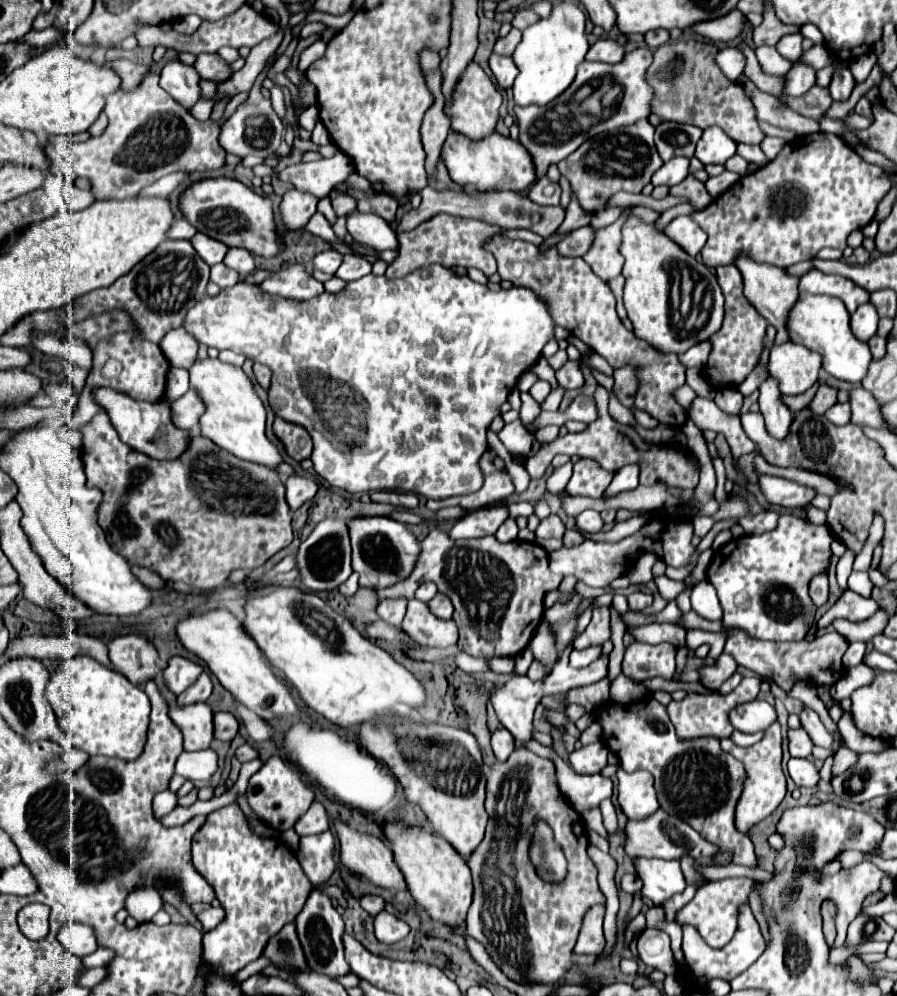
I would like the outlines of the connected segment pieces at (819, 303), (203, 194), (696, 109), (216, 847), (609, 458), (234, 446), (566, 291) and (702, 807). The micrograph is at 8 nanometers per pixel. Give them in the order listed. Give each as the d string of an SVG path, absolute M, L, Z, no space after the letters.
M801 292L797 304L793 304L787 316L787 324L789 324L787 332L793 342L803 344L809 350L821 352L823 370L827 370L831 376L839 380L847 380L847 382L863 380L871 364L871 352L865 342L853 338L853 332L849 330L849 312L845 310L845 304L839 302L839 298L811 296L811 294Z
M205 178L193 182L179 198L179 210L197 232L203 232L223 244L239 246L259 256L275 256L283 244L275 232L271 200L255 194L251 188L233 178Z
M679 40L679 42L667 42L659 46L653 54L653 62L647 68L647 82L653 88L653 100L651 100L651 114L657 114L661 120L671 120L671 122L681 122L681 124L693 124L701 130L709 126L719 126L725 130L729 138L735 142L747 142L747 144L759 144L765 134L759 128L757 116L755 116L755 106L751 98L745 94L743 86L729 80L719 66L715 64L719 48L715 44L707 42L697 42L697 40Z
M231 804L209 814L205 826L193 838L191 852L197 872L215 888L217 898L221 900L221 906L227 912L225 920L215 930L203 936L203 960L211 964L213 970L219 974L235 974L249 962L257 960L269 938L275 936L287 922L293 922L293 918L305 906L305 900L309 898L313 884L307 880L297 856L283 842L257 838L255 834L251 834L239 804Z
M599 384L595 390L595 402L599 408L599 418L587 426L581 434L565 434L549 444L541 444L537 454L525 460L525 470L529 472L531 480L539 480L545 476L547 468L551 466L551 460L555 454L567 454L567 456L581 456L595 460L601 468L617 472L625 464L639 464L641 466L641 486L653 486L653 484L665 484L665 486L679 486L679 488L695 488L699 482L699 472L687 462L687 454L683 450L671 448L671 446L655 446L647 444L639 438L639 434L621 422L617 422L609 410L609 392Z
M197 358L187 372L191 388L195 388L197 396L205 404L205 412L199 418L201 434L205 438L211 438L217 446L229 450L233 456L241 460L275 468L283 458L265 436L265 406L255 394L253 384L245 376L245 372L239 366L223 364L217 358Z
M493 234L485 242L485 250L489 250L499 266L499 276L503 280L511 280L515 286L529 288L539 294L555 320L555 324L567 328L575 338L583 340L591 350L601 354L613 368L633 366L639 387L635 396L634 407L657 418L661 424L671 428L681 428L687 420L687 410L675 402L671 396L675 388L685 384L685 366L679 362L677 354L661 354L653 350L647 342L635 338L619 320L615 312L615 296L607 282L601 282L583 262L583 258L567 258L555 252L539 252L537 246L511 240L505 234Z
M655 698L629 704L605 702L593 714L603 728L603 744L619 756L623 770L649 770L655 776L655 790L665 812L689 822L701 838L715 844L719 852L731 852L731 864L757 866L751 838L741 834L733 822L733 806L741 794L745 770L739 760L721 750L717 738L679 740L665 714L665 706Z

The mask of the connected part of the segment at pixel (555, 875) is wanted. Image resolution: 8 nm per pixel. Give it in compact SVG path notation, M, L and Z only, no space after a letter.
M537 822L535 828L535 840L533 840L533 850L531 858L537 866L537 874L543 880L549 882L559 882L567 874L567 862L563 850L553 842L553 834L545 822Z

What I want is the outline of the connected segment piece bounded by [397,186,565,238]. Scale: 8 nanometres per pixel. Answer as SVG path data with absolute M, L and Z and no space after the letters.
M425 186L419 190L419 194L423 196L421 206L409 210L403 216L403 220L397 226L397 232L399 230L411 230L413 226L419 226L421 222L425 222L437 214L453 214L453 216L463 216L463 218L477 218L477 220L483 220L487 224L503 226L507 230L525 228L525 230L531 230L543 238L549 238L549 234L553 234L565 218L565 210L561 206L539 206L539 204L531 202L529 198L521 198L519 194L515 194L511 190L501 190L501 192L495 192L489 196L481 196L477 192L471 192L471 196L469 196L465 192L453 192L453 190L441 190L439 192L431 186Z

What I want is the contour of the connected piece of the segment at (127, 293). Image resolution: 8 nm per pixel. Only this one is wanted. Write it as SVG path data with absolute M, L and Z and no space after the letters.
M165 240L157 246L157 250L153 250L143 262L133 266L133 270L129 270L117 282L79 298L79 306L71 314L69 322L85 320L93 314L121 308L127 310L135 320L137 328L141 330L141 338L159 344L169 330L183 326L189 308L193 308L195 302L205 296L205 288L209 284L209 264L201 260L203 258L195 252L189 240Z

